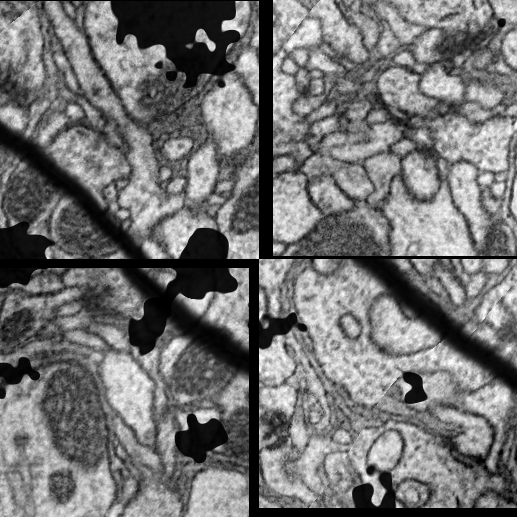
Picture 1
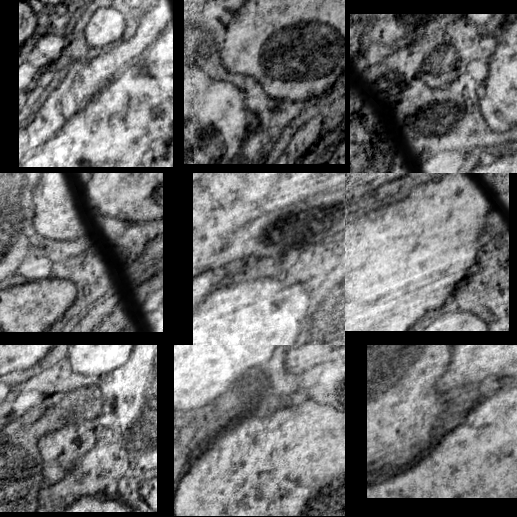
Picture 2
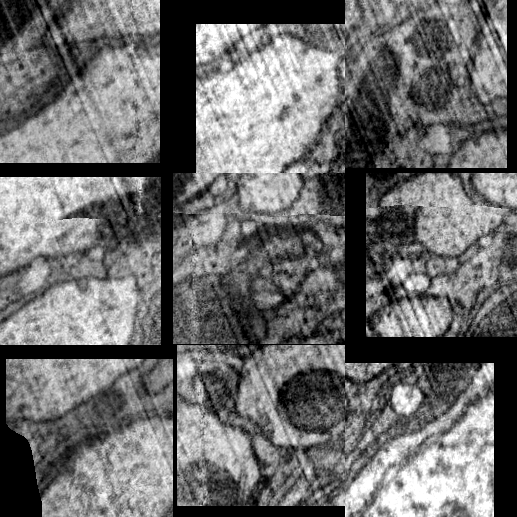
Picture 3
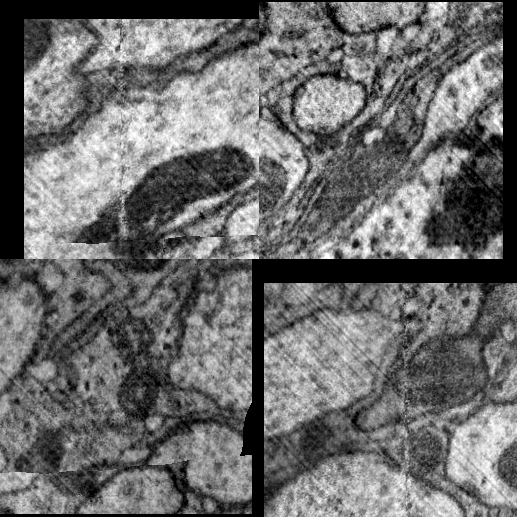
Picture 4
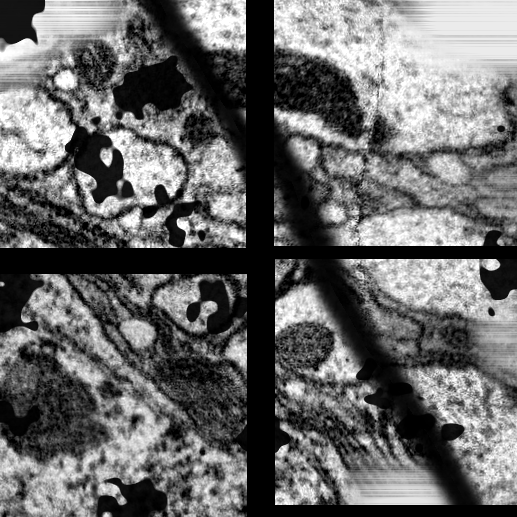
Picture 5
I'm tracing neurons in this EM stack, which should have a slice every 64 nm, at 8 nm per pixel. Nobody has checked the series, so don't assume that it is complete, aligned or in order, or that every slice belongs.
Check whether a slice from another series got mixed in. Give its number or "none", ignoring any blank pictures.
1

